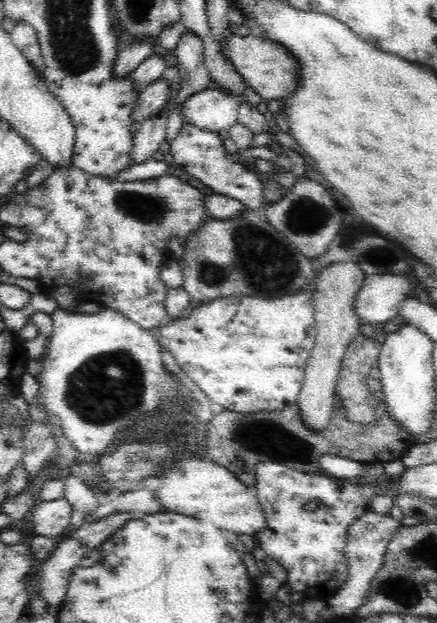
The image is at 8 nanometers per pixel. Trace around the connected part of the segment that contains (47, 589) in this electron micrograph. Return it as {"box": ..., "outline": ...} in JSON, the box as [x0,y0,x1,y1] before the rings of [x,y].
{"box":[39,539,89,606],"outline":[[[67,539],[56,544],[49,559],[45,560],[39,571],[40,593],[43,600],[51,605],[61,606],[69,589],[69,577],[79,561],[89,555],[83,542]]]}

